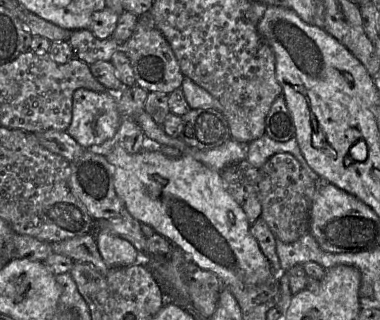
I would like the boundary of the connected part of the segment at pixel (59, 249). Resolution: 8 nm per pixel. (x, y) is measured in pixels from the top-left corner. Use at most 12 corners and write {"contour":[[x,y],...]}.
{"contour":[[94,233],[54,242],[53,254],[110,270]]}

